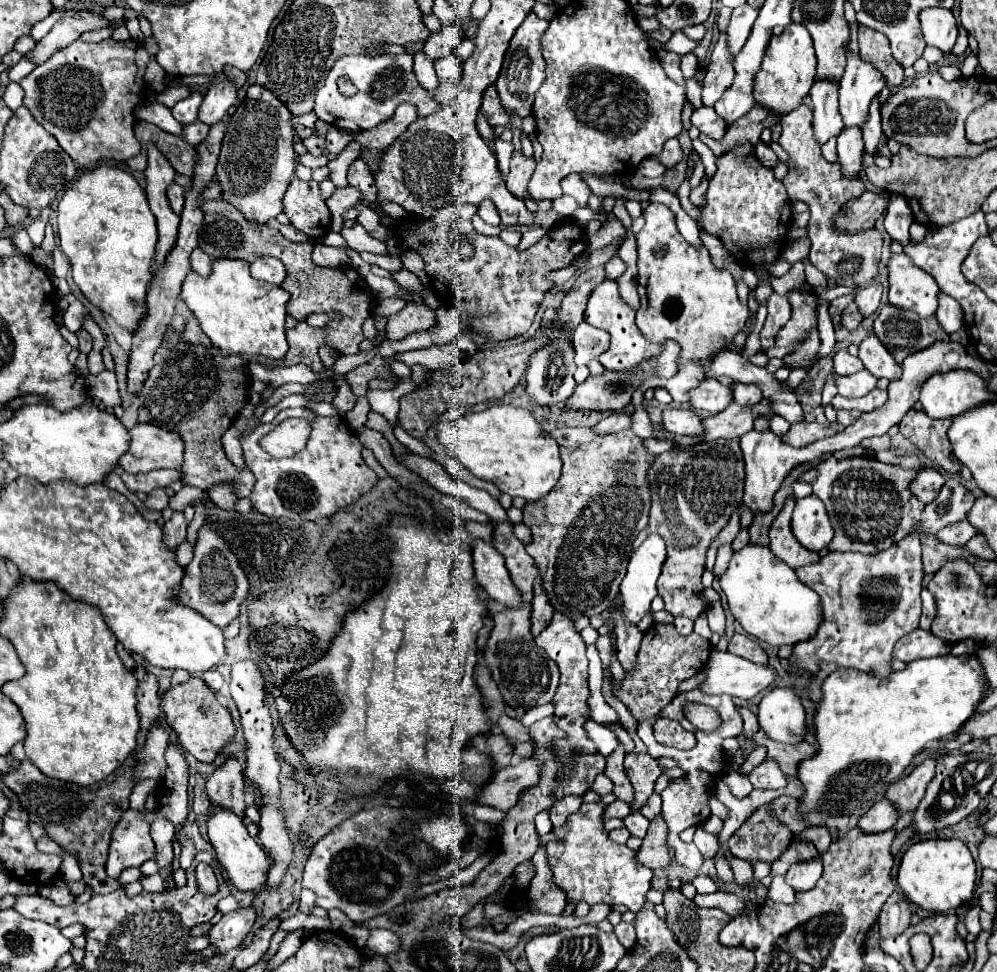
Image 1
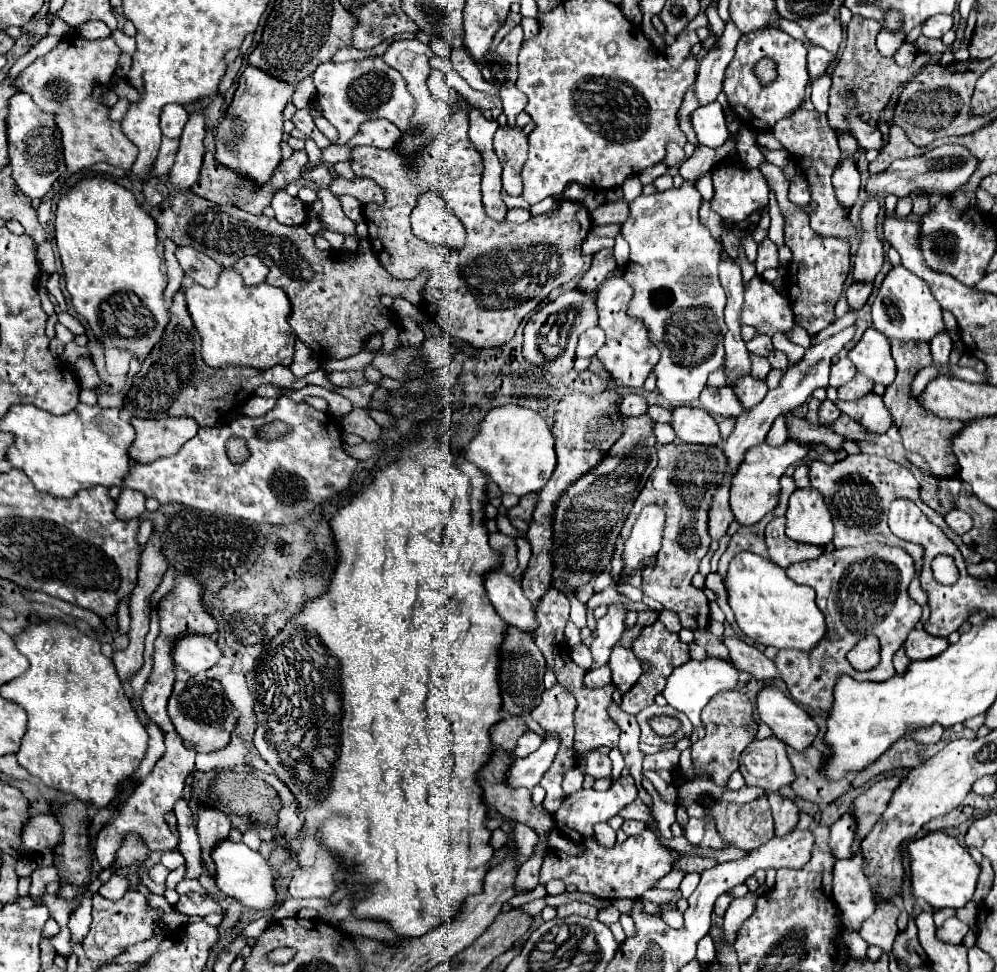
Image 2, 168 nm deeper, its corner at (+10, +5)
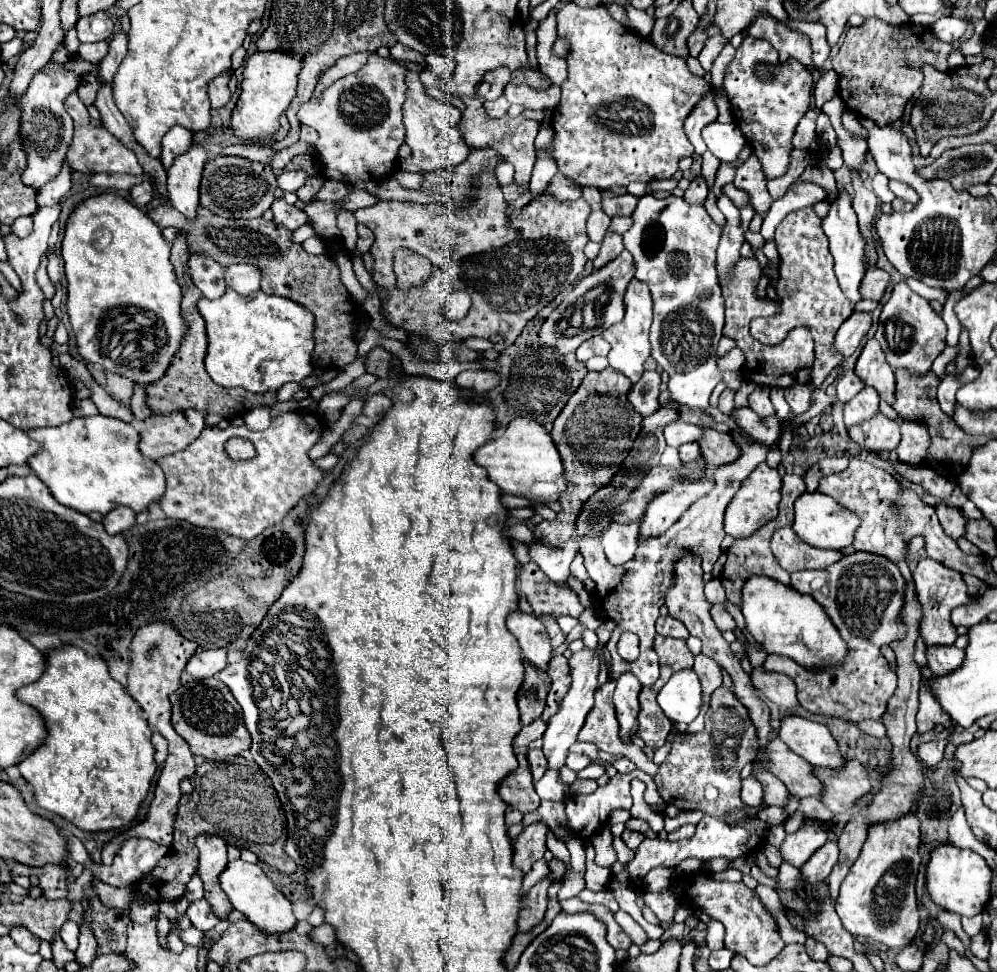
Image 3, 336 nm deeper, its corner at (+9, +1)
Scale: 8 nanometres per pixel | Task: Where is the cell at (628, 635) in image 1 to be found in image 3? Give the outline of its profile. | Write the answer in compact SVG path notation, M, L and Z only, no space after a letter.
M622 674L616 680L614 704L616 704L616 718L620 722L620 740L624 744L630 744L630 738L638 730L638 712L640 712L638 692L640 688L642 688L640 682L636 682L632 674Z

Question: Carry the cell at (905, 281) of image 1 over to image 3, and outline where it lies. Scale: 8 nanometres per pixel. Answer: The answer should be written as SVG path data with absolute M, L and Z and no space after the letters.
M906 282L894 286L890 300L882 308L878 324L880 328L876 330L876 340L880 342L892 370L906 368L914 376L926 374L934 358L946 348L946 324L942 316L932 310L928 300L914 294Z

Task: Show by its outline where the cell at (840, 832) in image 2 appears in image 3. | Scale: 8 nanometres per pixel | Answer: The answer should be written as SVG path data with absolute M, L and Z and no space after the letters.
M826 842L820 850L816 850L804 864L802 864L802 880L816 884L820 880L826 880L832 872L832 866L836 864L836 842Z

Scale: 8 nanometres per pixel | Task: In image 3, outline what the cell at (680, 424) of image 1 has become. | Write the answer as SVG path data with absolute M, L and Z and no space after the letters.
M710 428L704 430L704 438L698 440L698 446L702 450L702 458L706 460L708 468L730 464L740 456L740 448L730 434L722 434Z

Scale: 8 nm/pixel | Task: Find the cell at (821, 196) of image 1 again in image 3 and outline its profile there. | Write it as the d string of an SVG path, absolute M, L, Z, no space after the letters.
M802 118L798 128L796 128L796 134L794 134L794 146L808 146L810 140L814 138L816 134L816 122L814 120L808 120L808 118Z

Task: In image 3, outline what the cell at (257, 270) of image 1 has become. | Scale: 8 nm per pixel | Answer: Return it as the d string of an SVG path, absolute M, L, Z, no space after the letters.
M232 264L226 268L226 286L236 290L240 296L260 290L260 270L252 264Z

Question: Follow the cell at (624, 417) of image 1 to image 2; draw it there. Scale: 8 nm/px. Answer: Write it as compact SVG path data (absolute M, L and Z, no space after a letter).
M629 394L617 404L621 416L641 416L647 412L647 406L649 406L647 400L643 396L637 396L637 394Z

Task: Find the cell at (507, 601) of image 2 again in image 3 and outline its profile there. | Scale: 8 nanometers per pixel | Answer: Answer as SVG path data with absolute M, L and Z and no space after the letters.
M516 610L508 616L508 630L518 638L524 658L530 664L546 670L552 658L552 646L544 624L538 618Z

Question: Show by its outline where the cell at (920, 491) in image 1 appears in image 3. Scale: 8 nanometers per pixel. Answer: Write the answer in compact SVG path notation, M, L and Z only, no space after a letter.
M940 504L936 506L936 514L938 514L938 520L944 528L944 532L958 540L966 534L966 516L962 514L960 508L954 508L954 506L948 506L948 504Z

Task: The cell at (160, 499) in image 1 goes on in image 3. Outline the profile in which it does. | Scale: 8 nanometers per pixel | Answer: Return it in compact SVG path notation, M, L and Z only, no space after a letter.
M118 506L116 510L112 510L112 514L106 514L102 520L102 526L108 534L120 534L132 528L134 524L136 524L136 514L132 514L132 510L128 510L126 506Z

